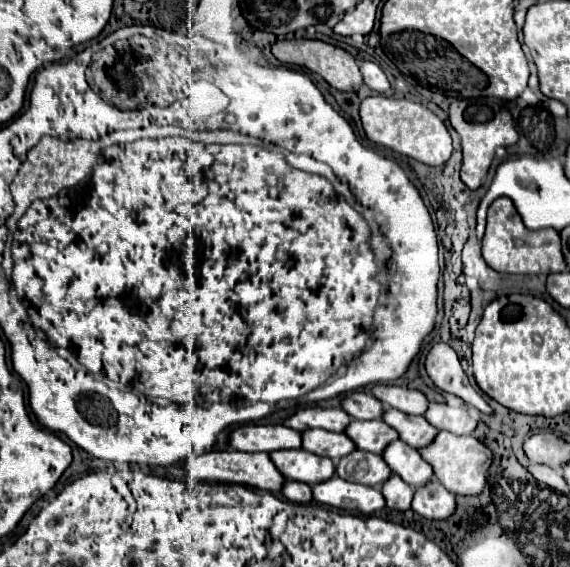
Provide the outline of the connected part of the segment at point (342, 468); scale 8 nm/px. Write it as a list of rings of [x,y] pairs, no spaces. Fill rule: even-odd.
[[[355,451],[337,463],[337,475],[345,481],[381,487],[393,473],[381,455]]]

